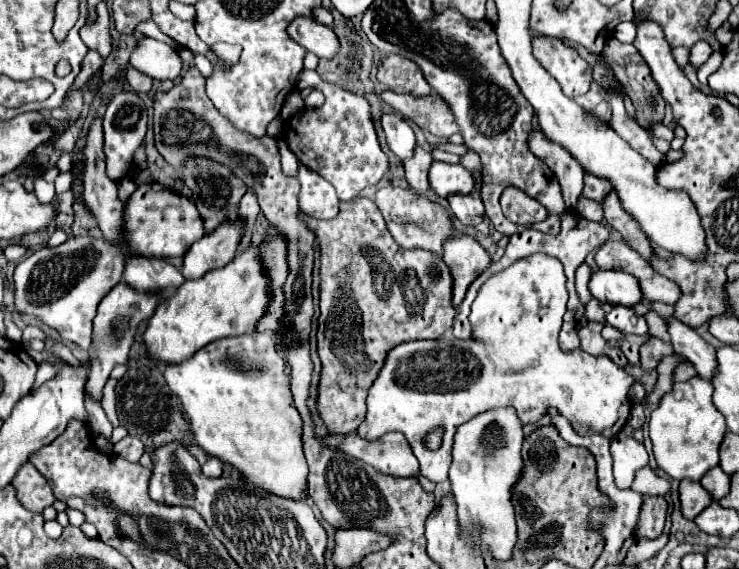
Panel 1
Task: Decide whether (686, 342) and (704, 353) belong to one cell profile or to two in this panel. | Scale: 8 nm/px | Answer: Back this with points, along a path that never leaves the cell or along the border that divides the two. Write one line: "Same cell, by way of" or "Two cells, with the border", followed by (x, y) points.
Same cell, by way of (695, 346)

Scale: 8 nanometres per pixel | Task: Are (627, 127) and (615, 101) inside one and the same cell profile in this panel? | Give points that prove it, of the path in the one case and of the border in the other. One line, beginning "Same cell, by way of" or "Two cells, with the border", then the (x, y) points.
Same cell, by way of (618, 117)

